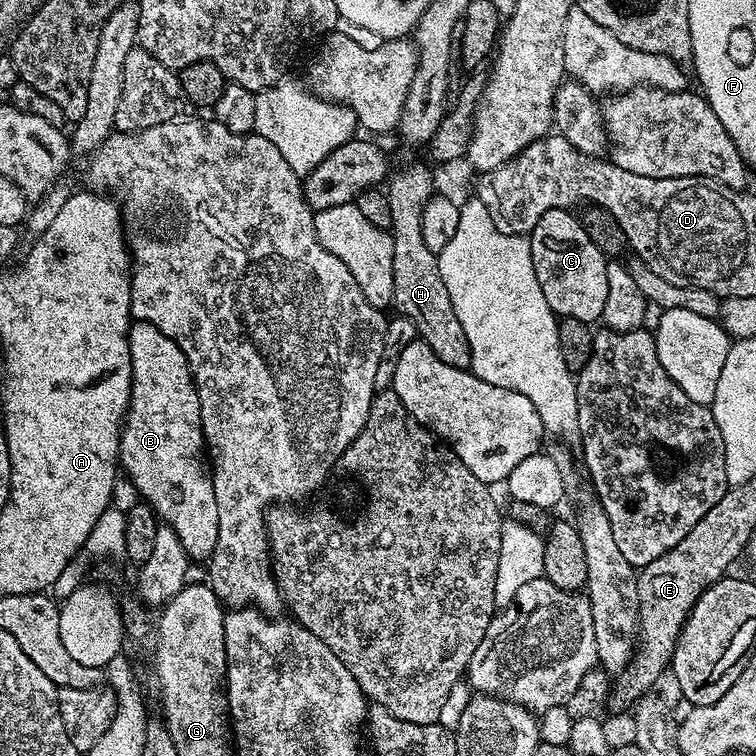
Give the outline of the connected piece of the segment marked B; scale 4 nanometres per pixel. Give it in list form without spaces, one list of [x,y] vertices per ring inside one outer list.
[[[141,320],[135,321],[129,327],[128,345],[130,346],[130,366],[132,367],[132,389],[130,390],[130,398],[128,399],[128,411],[124,426],[120,429],[119,467],[122,469],[123,475],[127,479],[132,480],[139,492],[139,499],[143,503],[149,504],[156,511],[157,517],[167,527],[172,528],[174,534],[178,534],[178,542],[182,542],[189,561],[207,562],[214,554],[214,546],[218,546],[218,502],[214,502],[214,486],[212,485],[210,464],[206,459],[206,445],[204,442],[204,431],[202,430],[202,418],[200,417],[200,403],[198,402],[198,394],[196,393],[196,384],[192,380],[192,371],[186,362],[186,354],[182,354],[178,342],[166,338],[166,334],[162,334],[162,330],[158,330],[158,326],[147,324]]]

